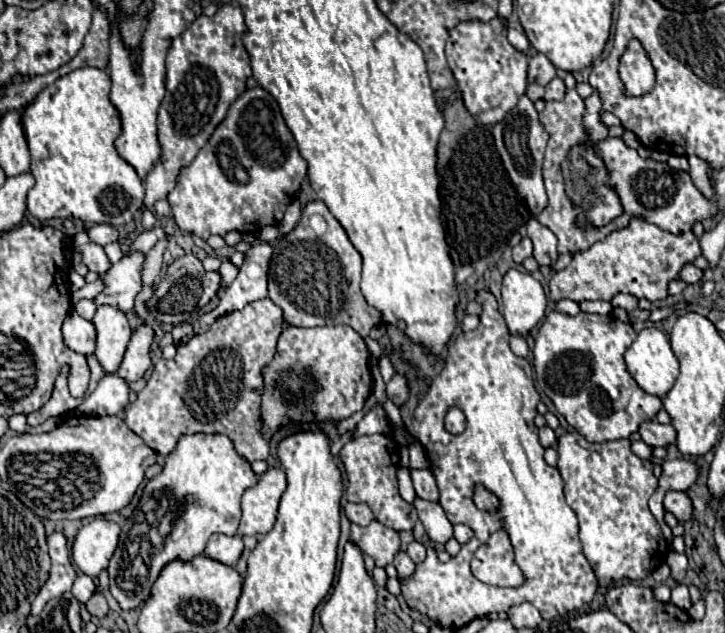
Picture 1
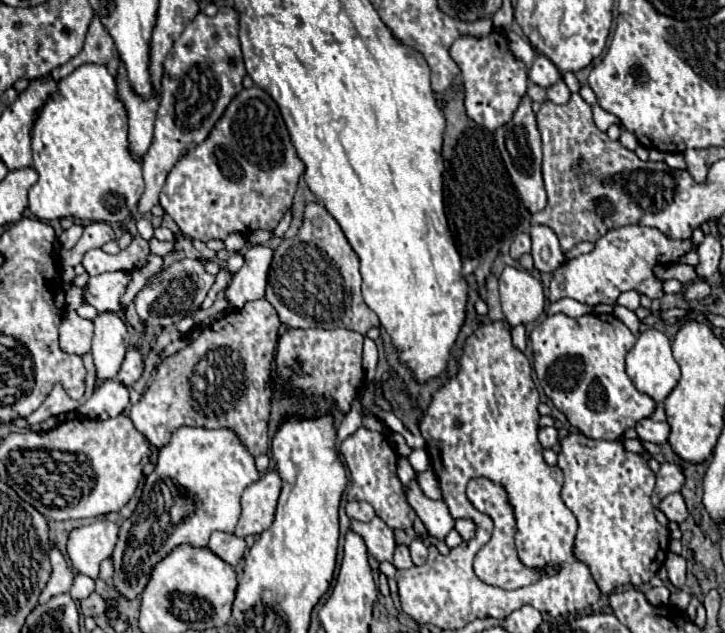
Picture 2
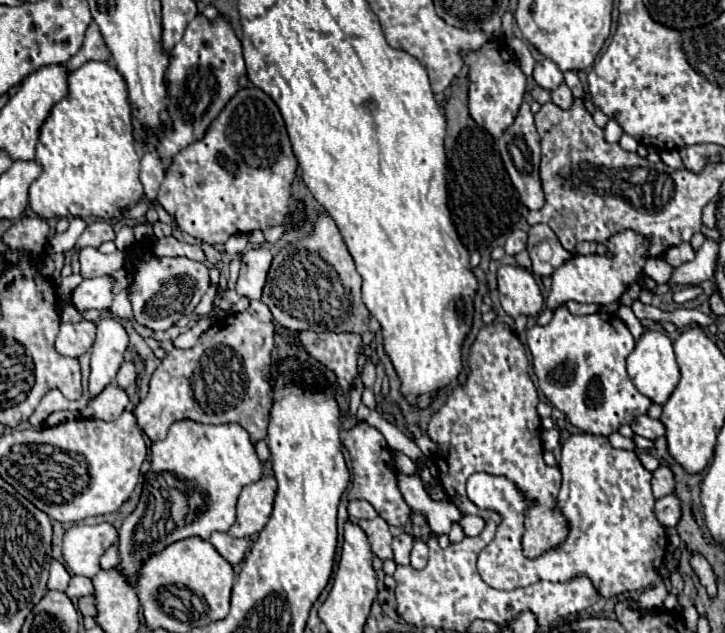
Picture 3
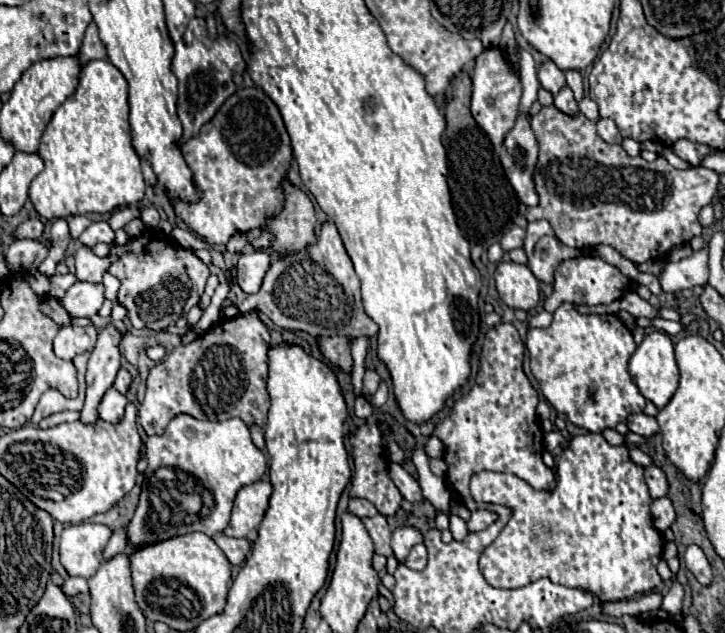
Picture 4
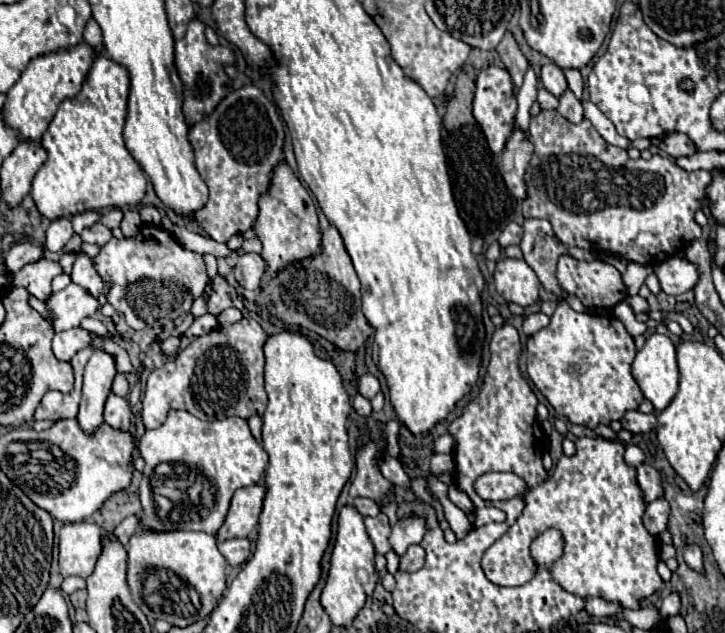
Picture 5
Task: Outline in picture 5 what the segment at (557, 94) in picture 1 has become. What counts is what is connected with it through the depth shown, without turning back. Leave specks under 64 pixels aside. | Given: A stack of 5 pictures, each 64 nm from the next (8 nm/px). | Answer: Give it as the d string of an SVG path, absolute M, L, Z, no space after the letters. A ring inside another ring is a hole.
M566 90L560 98L558 98L558 112L564 116L564 118L568 118L570 122L580 122L582 118L584 118L584 114L582 114L582 104L580 104L580 100L572 94L572 90Z

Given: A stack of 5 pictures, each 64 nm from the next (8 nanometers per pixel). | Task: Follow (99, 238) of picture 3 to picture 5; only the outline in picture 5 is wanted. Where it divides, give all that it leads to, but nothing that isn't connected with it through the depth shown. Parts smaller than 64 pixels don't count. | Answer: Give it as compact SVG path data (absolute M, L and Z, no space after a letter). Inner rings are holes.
M96 222L96 224L92 224L90 228L86 228L86 230L80 234L80 238L82 238L84 242L104 246L104 244L112 238L112 230L110 230L108 226L104 226L102 222Z

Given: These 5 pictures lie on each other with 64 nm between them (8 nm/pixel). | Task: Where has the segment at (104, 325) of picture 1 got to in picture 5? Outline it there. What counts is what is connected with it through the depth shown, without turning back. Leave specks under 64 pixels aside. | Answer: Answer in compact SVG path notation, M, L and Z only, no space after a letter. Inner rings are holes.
M96 348L84 370L82 402L80 402L80 412L76 416L82 430L92 432L94 428L98 428L104 422L102 410L104 410L104 402L110 394L114 376L116 376L114 356L104 352L102 348Z

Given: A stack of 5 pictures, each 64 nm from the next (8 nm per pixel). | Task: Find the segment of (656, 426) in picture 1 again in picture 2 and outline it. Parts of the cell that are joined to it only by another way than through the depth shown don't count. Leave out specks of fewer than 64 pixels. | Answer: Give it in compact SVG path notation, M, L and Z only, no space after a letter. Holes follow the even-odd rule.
M644 418L636 424L636 432L642 442L664 444L670 436L670 426L666 422L654 422L652 418Z

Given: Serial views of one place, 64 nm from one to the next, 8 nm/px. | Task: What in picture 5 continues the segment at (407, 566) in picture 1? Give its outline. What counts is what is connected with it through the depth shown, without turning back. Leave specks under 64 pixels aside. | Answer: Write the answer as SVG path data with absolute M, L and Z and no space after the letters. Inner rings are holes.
M422 518L400 520L396 526L392 526L392 534L390 534L392 550L398 556L404 556L406 550L408 550L408 546L422 542L424 532L426 532L426 528L424 528L424 520Z

